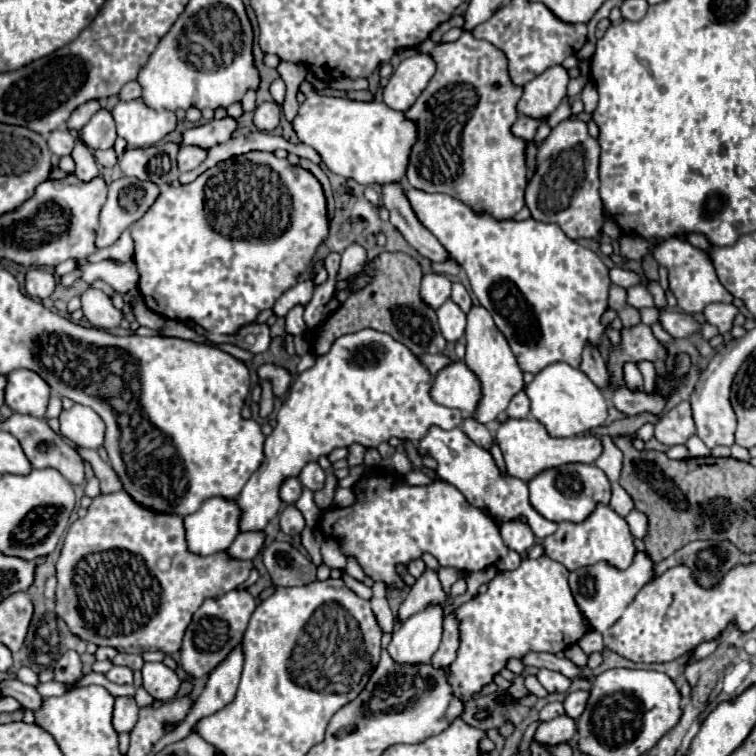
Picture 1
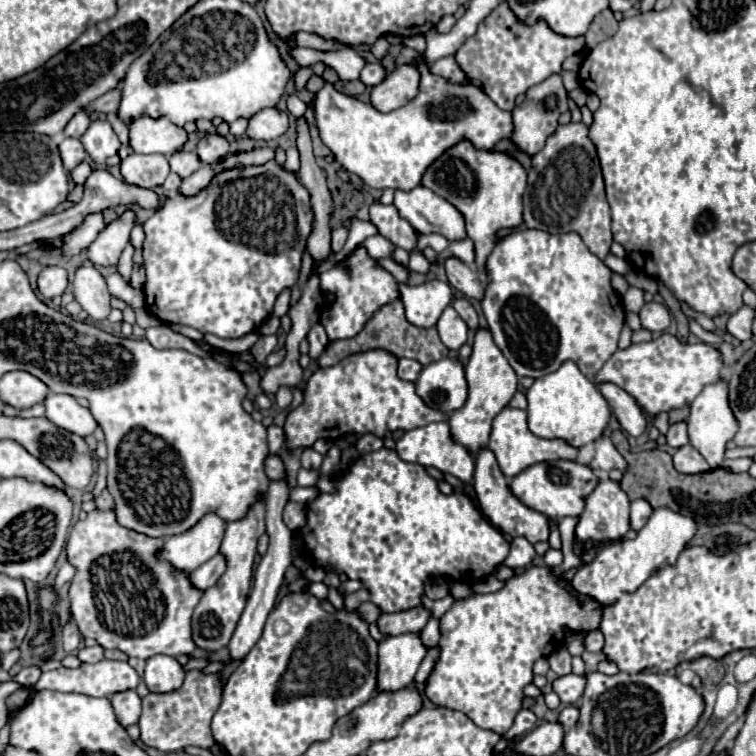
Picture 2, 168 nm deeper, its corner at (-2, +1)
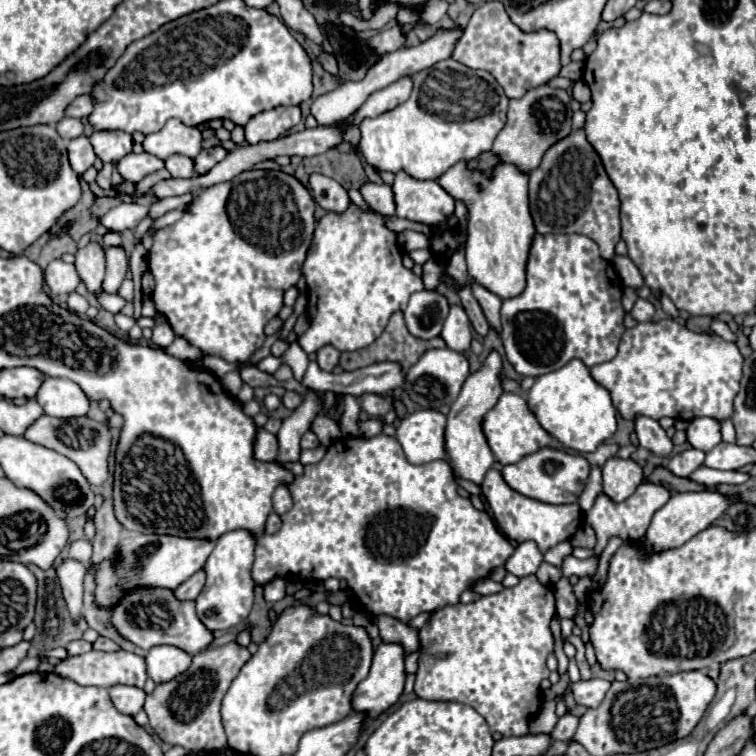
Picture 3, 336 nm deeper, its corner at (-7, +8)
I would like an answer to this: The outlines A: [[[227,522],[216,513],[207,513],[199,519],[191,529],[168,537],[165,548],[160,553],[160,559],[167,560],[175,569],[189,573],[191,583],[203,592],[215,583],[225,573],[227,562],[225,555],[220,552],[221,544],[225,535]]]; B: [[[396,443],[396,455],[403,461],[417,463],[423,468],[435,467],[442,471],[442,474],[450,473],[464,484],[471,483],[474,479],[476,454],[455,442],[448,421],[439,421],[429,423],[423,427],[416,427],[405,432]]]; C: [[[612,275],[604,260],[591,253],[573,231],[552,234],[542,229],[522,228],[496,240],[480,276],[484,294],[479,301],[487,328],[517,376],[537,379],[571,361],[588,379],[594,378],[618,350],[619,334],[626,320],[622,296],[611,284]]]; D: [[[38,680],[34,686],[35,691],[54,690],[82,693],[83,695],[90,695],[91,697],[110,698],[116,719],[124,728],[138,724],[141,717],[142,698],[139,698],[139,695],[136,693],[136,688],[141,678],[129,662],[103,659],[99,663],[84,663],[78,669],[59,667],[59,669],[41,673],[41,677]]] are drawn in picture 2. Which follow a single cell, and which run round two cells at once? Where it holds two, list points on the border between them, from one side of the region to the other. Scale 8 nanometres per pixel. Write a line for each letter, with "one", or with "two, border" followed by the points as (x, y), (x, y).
A: two, border (219, 552), (204, 562), (189, 573)
B: one
C: one
D: two, border (135, 690), (132, 688), (120, 690), (115, 692), (110, 698)

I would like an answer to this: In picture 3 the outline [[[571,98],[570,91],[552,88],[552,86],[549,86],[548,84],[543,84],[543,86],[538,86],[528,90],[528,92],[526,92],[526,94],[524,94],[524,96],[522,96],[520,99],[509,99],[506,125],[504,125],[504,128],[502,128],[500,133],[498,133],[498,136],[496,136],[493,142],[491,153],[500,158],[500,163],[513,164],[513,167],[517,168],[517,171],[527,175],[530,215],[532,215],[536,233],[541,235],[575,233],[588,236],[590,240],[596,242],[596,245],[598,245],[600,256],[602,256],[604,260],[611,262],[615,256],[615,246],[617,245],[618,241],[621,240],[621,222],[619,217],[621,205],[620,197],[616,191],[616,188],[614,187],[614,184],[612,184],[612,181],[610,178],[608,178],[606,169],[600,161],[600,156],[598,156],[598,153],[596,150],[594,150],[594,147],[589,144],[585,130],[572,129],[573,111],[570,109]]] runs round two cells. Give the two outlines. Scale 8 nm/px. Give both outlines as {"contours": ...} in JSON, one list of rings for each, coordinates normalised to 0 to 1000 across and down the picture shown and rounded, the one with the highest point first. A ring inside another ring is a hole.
{"contours":[[[[718,111],[698,119],[688,131],[673,131],[669,165],[656,180],[649,202],[661,209],[661,216],[679,217],[684,226],[700,231],[714,221],[724,198],[758,173],[755,130],[754,120]]],[[[758,172],[753,180],[729,193],[720,204],[714,221],[704,225],[697,234],[701,284],[709,308],[778,312],[788,320],[799,344],[811,344],[813,325],[821,317],[820,261],[794,206],[779,190],[774,172]]]]}

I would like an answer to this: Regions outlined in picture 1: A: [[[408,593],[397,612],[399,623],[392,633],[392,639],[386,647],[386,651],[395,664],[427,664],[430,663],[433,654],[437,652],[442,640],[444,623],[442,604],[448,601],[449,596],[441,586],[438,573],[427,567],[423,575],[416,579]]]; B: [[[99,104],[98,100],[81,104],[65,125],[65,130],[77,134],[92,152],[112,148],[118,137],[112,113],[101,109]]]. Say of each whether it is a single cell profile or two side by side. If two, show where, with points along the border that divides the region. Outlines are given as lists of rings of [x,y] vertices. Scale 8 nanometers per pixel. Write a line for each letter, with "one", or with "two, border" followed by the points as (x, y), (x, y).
A: two, border (441, 605), (427, 605), (398, 624)
B: two, border (100, 109), (82, 126), (78, 135)

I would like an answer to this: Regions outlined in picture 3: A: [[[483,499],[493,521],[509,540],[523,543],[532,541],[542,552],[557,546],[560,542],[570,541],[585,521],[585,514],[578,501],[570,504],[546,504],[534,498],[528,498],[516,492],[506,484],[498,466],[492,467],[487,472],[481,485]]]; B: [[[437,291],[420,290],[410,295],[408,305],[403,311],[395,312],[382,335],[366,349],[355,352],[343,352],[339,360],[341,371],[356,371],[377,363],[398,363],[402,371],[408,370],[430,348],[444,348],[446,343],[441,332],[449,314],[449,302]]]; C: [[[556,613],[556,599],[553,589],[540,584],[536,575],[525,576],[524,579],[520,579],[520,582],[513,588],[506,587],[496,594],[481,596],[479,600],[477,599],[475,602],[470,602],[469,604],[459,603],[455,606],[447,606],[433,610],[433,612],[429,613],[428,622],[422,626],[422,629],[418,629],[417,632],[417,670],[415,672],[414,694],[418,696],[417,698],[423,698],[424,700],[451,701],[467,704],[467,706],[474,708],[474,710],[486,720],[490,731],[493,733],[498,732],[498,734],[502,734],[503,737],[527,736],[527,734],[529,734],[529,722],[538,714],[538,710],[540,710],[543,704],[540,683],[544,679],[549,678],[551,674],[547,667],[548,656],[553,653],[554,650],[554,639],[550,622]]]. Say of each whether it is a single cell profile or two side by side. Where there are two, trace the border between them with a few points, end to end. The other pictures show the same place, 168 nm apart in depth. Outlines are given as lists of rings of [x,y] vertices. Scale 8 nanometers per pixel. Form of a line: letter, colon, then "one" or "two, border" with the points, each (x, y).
A: one
B: two, border (403, 311), (405, 326), (414, 336), (419, 339), (440, 337)
C: one

